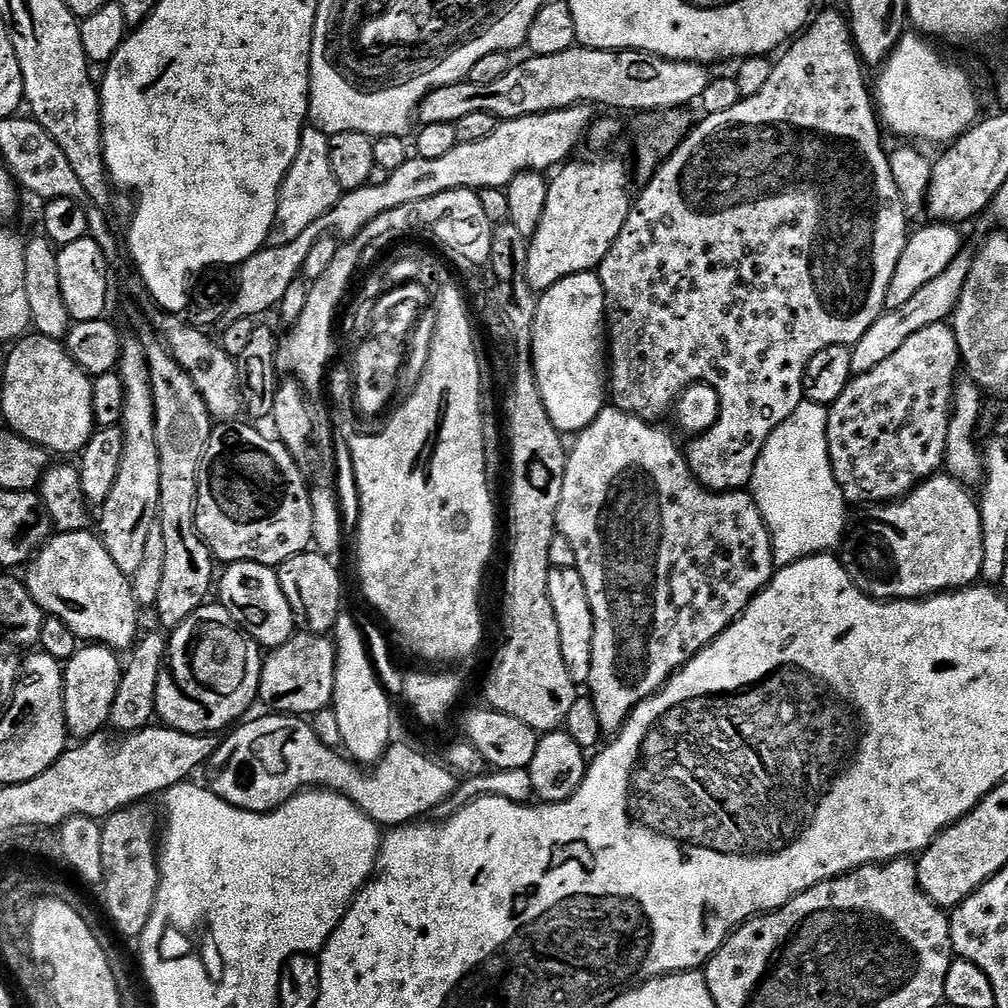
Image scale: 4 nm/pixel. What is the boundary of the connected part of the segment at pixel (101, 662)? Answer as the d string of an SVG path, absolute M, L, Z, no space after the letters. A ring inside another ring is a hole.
M89 643L63 665L65 724L69 737L83 742L96 733L103 733L111 718L111 707L118 692L122 660L113 649L102 644ZM77 736L77 737L76 737Z

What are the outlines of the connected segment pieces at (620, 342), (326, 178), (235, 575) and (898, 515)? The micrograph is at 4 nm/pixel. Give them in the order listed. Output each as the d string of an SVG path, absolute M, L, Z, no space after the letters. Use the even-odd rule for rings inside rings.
M824 10L819 14L813 15L810 20L811 26L805 27L783 49L784 57L773 63L773 72L770 78L766 81L766 86L759 90L758 94L753 97L742 98L734 106L730 106L730 110L722 110L722 114L714 114L713 116L705 115L704 121L689 134L688 137L681 139L675 145L672 157L661 163L656 171L652 173L648 184L640 192L640 197L635 197L632 209L628 212L626 222L622 226L622 230L618 234L618 238L610 246L610 250L606 254L606 258L601 262L598 269L598 275L602 282L602 290L606 298L606 340L610 345L610 400L611 403L623 412L629 412L632 416L637 416L649 422L660 422L664 415L669 415L670 409L679 400L680 395L686 391L691 384L708 384L715 390L720 399L720 413L711 428L707 432L701 432L693 435L692 440L686 444L686 455L688 457L688 466L692 470L693 476L704 485L705 488L713 492L734 492L744 490L751 485L752 475L754 474L754 466L758 462L758 458L762 454L762 450L766 446L766 442L770 438L770 434L774 434L774 430L778 430L778 426L782 426L782 422L786 422L786 418L790 418L790 414L794 414L794 410L798 410L800 404L805 403L804 398L804 375L806 374L806 366L810 362L810 358L814 358L814 354L818 354L818 350L826 350L826 346L838 346L839 344L854 345L861 338L862 334L866 334L866 330L870 330L870 326L874 326L874 322L883 312L886 311L885 302L887 290L890 287L891 278L894 276L895 267L898 266L898 260L902 256L903 248L906 247L910 237L910 229L908 230L908 218L904 214L906 201L900 196L898 186L895 185L893 174L891 174L891 162L889 153L880 145L880 132L882 133L882 124L878 119L877 109L874 107L874 96L871 91L862 96L862 90L870 90L869 81L866 79L865 69L862 67L860 53L856 51L855 44L851 41L851 25L847 21L847 17L840 11ZM852 78L858 78L858 96L852 96Z
M308 126L300 138L299 152L280 187L279 209L276 211L275 231L286 234L288 240L298 238L340 200L342 191L330 164L330 139L324 132Z
M245 560L227 565L224 572L221 580L220 577L218 580L221 594L218 596L219 603L229 609L231 615L239 616L245 633L261 647L271 650L284 645L295 633L294 618L296 619L296 614L289 595L287 598L285 594L287 591L280 581L279 573L271 565L246 562Z
M937 474L913 488L906 496L887 504L872 506L861 522L864 533L856 556L864 560L864 569L858 572L858 583L869 596L878 600L922 600L941 592L951 592L972 585L981 579L982 522L977 519L979 503L969 489L954 477Z

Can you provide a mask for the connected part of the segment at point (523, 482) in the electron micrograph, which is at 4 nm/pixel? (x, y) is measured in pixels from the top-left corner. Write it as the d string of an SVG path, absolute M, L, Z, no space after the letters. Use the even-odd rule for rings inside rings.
M510 380L516 388L516 400L507 397L506 408L508 409L508 427L506 428L507 439L516 436L516 465L510 468L512 475L512 493L508 496L508 573L504 576L504 645L500 648L500 653L496 656L496 665L488 672L488 681L484 684L484 696L487 707L494 712L502 714L510 714L510 718L518 718L518 722L526 722L526 726L530 726L538 734L545 732L554 732L561 727L560 724L572 712L572 707L576 704L576 692L578 685L570 678L570 673L566 670L566 661L562 659L562 641L558 639L558 618L554 618L554 606L550 606L550 590L548 589L548 573L552 568L550 562L550 544L558 533L556 527L556 515L558 514L558 506L562 498L562 482L564 481L564 467L568 461L566 455L566 444L562 441L561 433L550 422L550 414L546 414L546 406L544 404L536 404L536 400L532 400L532 396L528 396L528 388L524 388L524 380Z

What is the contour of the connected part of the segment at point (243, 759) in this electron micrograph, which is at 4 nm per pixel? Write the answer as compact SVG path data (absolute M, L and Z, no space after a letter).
M287 714L264 715L268 716L241 723L233 736L219 741L219 748L211 756L212 764L220 764L214 791L230 806L247 812L273 812L299 792L331 790L346 794L377 826L403 826L427 817L424 815L431 808L457 795L457 773L408 744L390 743L383 759L371 770L365 770L324 745L307 719Z

